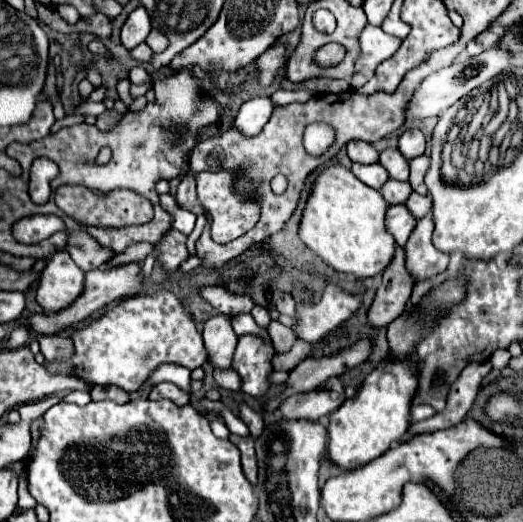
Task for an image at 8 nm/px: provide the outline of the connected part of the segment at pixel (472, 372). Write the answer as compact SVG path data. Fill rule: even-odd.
M490 362L484 364L474 364L474 366L466 366L466 370L458 376L458 382L454 382L454 390L450 390L450 402L446 406L444 412L434 414L428 420L416 422L410 426L410 434L420 434L420 432L434 432L434 430L442 430L448 426L458 424L470 410L480 382L482 378L492 370Z

